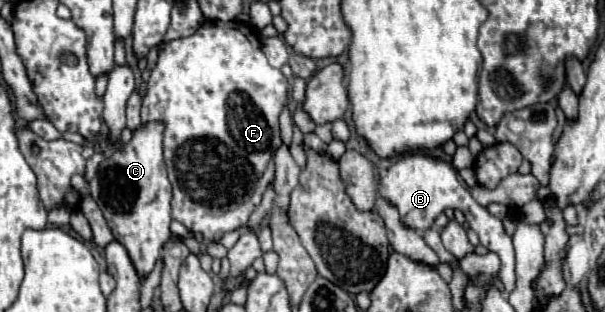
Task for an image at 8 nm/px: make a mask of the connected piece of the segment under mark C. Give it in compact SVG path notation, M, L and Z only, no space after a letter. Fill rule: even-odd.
M151 122L151 124L141 126L133 134L133 140L129 144L123 144L119 150L115 150L109 158L105 158L101 162L97 176L89 182L91 198L103 210L103 216L107 218L115 240L129 252L129 258L131 258L137 274L143 280L153 270L155 262L161 256L163 244L171 236L171 232L169 232L169 222L171 222L171 184L169 184L165 162L163 162L161 140L163 140L163 122Z

